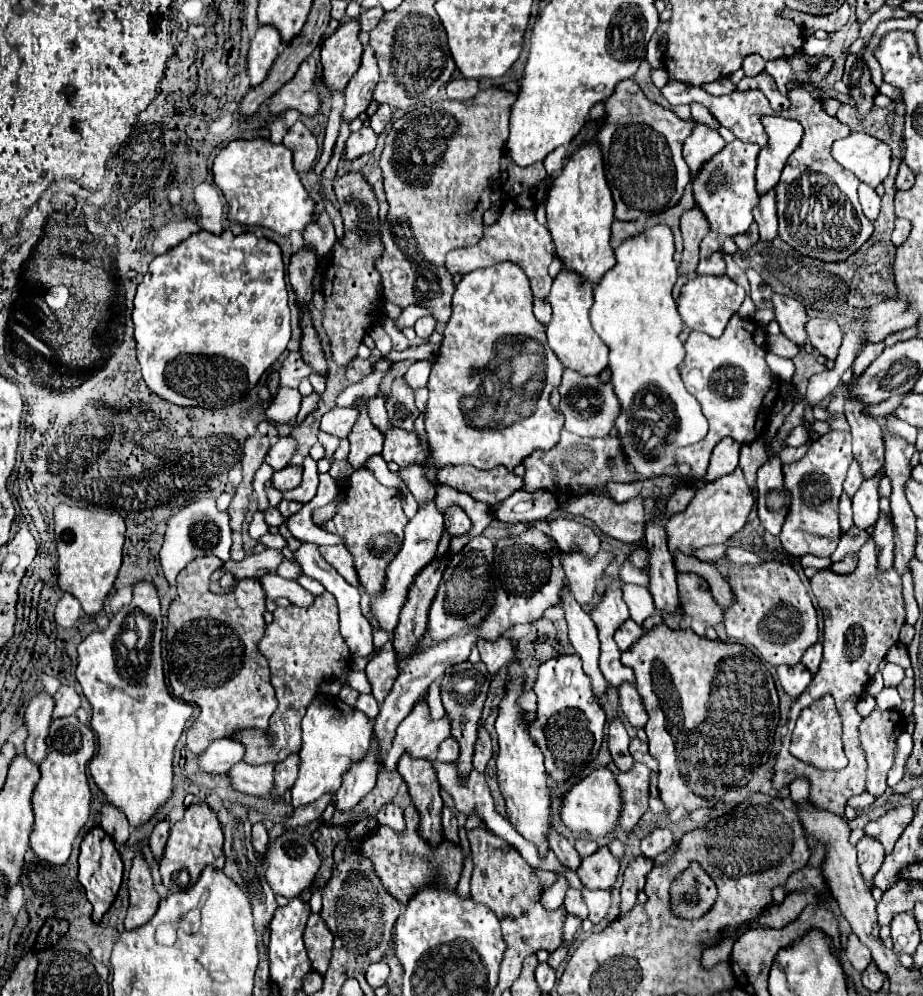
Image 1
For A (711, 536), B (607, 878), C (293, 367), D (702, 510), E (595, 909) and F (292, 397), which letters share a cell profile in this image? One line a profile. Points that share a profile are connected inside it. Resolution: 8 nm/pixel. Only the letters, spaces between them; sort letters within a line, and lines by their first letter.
A D
B
C
E
F

